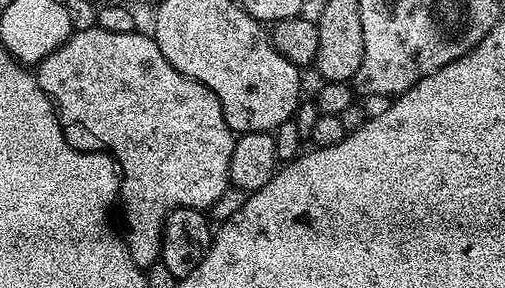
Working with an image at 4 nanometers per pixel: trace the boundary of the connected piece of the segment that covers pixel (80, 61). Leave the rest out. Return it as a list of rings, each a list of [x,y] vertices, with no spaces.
[[[89,25],[85,31],[73,30],[71,37],[61,47],[54,49],[54,53],[50,53],[50,57],[46,57],[38,64],[34,74],[38,85],[42,85],[42,89],[51,97],[52,103],[56,107],[60,117],[60,128],[63,129],[68,144],[79,151],[99,151],[103,149],[115,159],[120,173],[120,194],[118,199],[122,207],[124,203],[122,238],[130,257],[134,257],[134,265],[138,265],[141,269],[147,269],[160,262],[160,239],[164,236],[164,219],[169,213],[179,207],[212,208],[214,203],[230,190],[228,174],[230,173],[230,157],[234,153],[236,139],[234,133],[226,125],[226,117],[222,113],[222,105],[216,94],[210,89],[206,89],[206,85],[178,73],[178,69],[174,69],[174,65],[170,65],[170,61],[166,61],[166,57],[162,57],[162,49],[158,49],[158,45],[151,34],[140,34],[139,30],[130,33],[110,33],[106,29],[95,25]]]

